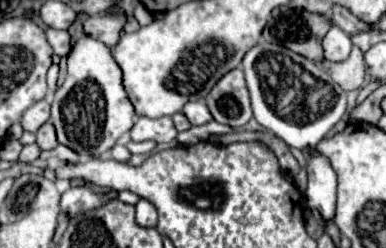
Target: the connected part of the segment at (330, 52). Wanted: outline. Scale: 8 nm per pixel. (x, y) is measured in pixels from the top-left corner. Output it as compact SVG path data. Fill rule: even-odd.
M332 26L322 40L322 48L324 48L326 60L342 62L350 56L352 42L350 42L350 36L346 36L346 32L342 32L338 26Z

